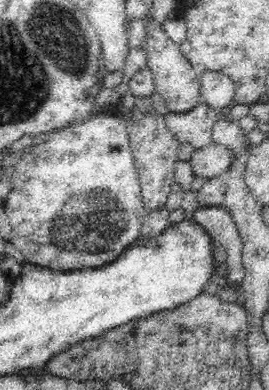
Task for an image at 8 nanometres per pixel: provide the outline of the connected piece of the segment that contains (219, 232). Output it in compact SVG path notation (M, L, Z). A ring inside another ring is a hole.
M223 207L199 208L193 214L194 221L201 225L217 244L225 248L226 276L223 283L238 286L245 277L245 266L242 262L243 239L232 219L231 213Z

